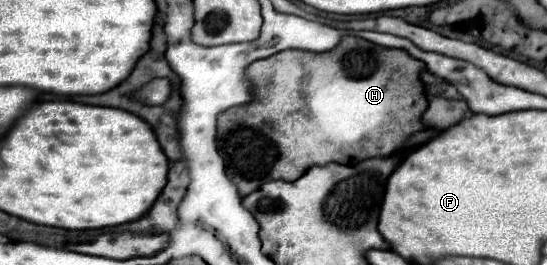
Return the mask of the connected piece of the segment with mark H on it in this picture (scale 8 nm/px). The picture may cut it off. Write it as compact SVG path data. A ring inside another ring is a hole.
M353 35L341 37L339 45L325 53L282 51L269 59L251 63L245 69L245 79L253 83L253 99L245 105L227 109L217 117L217 149L225 161L227 177L237 185L239 195L245 197L257 191L265 181L293 181L311 165L389 157L401 149L413 133L423 129L421 115L427 109L425 89L419 79L423 67L421 61L401 49L385 49ZM283 123L288 123L284 130L281 129Z

